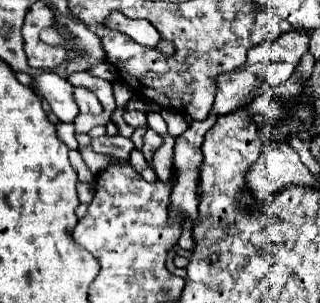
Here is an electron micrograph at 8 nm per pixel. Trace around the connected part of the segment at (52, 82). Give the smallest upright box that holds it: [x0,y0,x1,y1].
[34,73,80,123]

